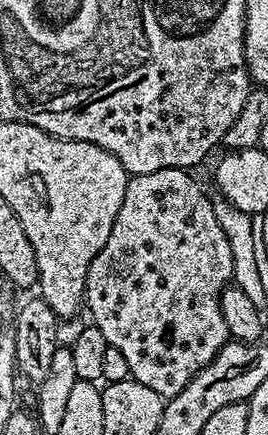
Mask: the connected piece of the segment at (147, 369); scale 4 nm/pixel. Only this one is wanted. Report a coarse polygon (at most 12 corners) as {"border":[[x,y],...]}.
{"border":[[181,167],[127,178],[84,307],[173,397],[230,339],[232,248]]}

